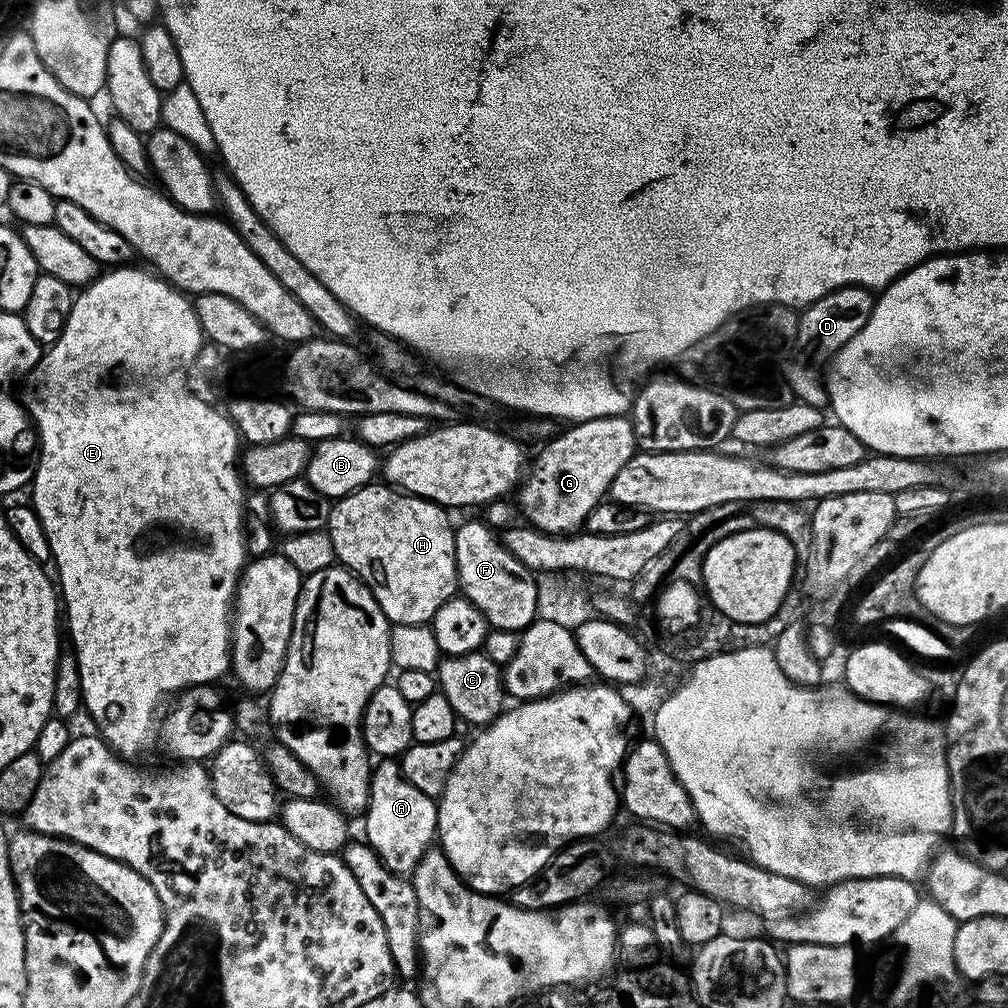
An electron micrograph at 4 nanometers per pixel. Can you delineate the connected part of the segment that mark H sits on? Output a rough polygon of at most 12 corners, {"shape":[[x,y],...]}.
{"shape":[[373,482],[333,503],[335,559],[393,625],[458,592],[433,500]]}

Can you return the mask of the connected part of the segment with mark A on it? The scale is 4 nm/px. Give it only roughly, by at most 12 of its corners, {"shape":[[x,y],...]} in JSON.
{"shape":[[399,759],[372,773],[363,839],[408,878],[437,839],[438,804]]}

